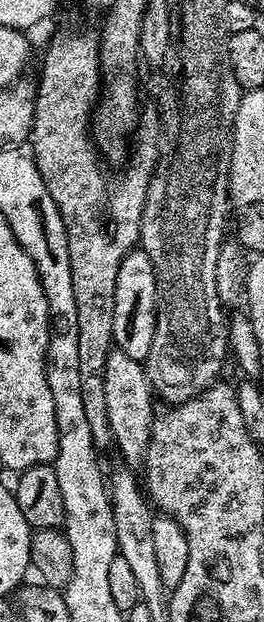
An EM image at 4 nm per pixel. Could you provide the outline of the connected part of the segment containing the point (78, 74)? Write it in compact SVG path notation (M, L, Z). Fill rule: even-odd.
M88 31L58 32L44 51L40 84L34 87L34 117L30 136L38 173L42 173L42 181L46 181L46 189L50 189L50 197L54 197L54 205L58 205L58 213L62 213L62 221L68 230L70 273L74 277L74 301L78 305L78 365L82 369L82 406L90 421L90 433L94 433L97 449L113 446L110 417L106 417L104 370L106 357L114 349L114 281L118 281L118 265L122 265L122 257L137 250L140 241L142 209L146 205L146 189L150 185L152 170L156 168L156 158L160 155L158 132L162 127L157 112L145 110L135 136L137 139L136 148L132 151L132 164L121 175L107 175L100 164L102 156L90 134L94 102L101 85L99 38Z

